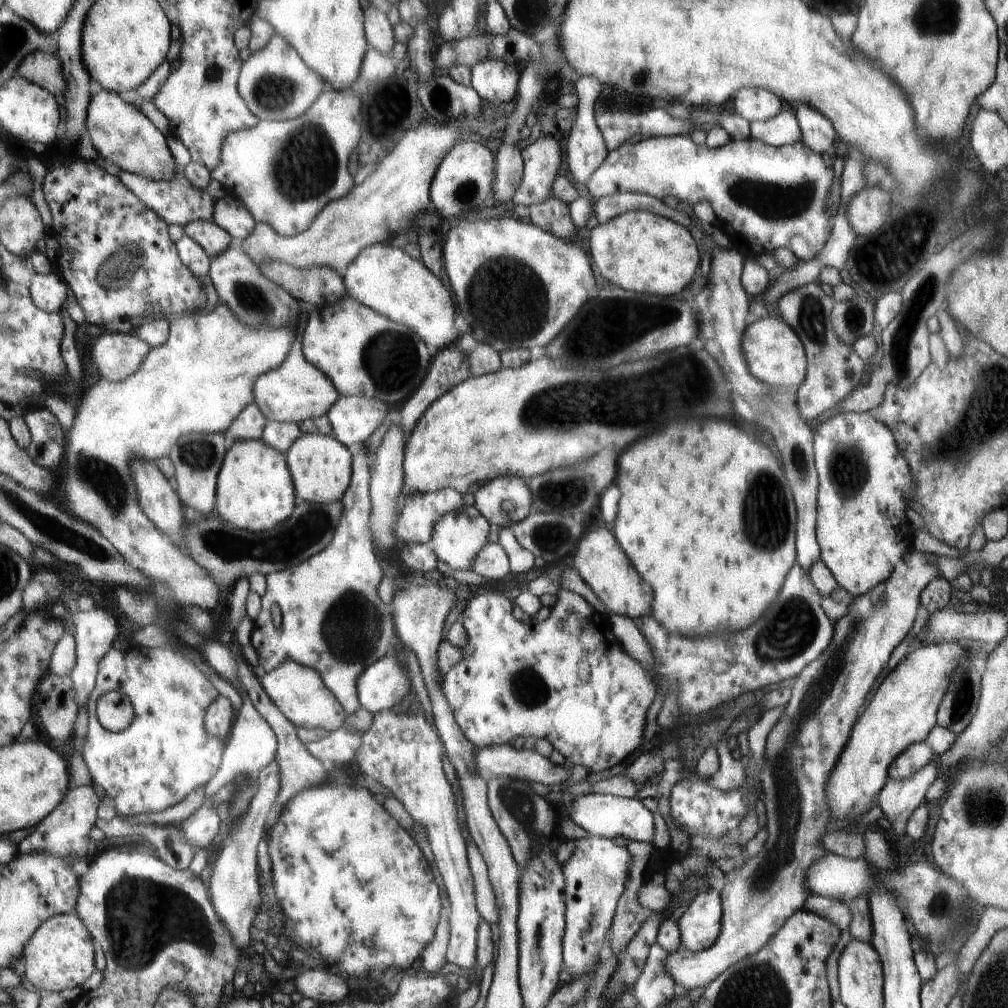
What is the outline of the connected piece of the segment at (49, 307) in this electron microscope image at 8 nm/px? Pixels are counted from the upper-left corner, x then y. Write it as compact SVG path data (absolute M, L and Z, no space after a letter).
M53 272L50 275L37 273L32 280L32 286L30 286L35 304L47 312L61 312L66 307L68 294L70 294L68 287L69 285L58 272Z

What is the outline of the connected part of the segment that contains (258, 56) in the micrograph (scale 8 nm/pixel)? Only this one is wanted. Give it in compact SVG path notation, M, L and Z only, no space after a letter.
M277 33L264 50L254 52L243 64L239 81L240 93L259 121L284 121L301 116L323 95L326 87L324 80Z

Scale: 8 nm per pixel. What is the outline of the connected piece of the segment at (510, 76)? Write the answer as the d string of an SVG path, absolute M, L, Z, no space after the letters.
M482 60L471 67L471 86L486 104L508 102L516 96L518 70L504 60Z

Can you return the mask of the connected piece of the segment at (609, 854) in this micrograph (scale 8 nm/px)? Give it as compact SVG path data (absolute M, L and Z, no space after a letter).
M588 834L584 838L572 840L574 849L564 866L564 878L566 878L567 888L567 914L566 914L566 934L563 938L563 961L568 968L568 974L574 978L576 974L584 974L588 972L588 968L594 964L594 960L598 958L598 962L602 959L602 949L605 947L607 934L610 932L614 914L617 908L617 900L626 890L626 882L628 882L628 872L630 872L630 862L632 856L626 846L618 846L611 839L592 836Z

